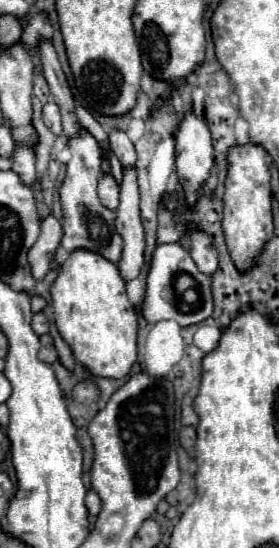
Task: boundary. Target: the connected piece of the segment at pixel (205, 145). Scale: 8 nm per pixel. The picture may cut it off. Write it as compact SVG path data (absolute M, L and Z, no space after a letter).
M187 111L177 127L175 143L177 173L187 193L187 205L193 205L213 167L213 145L205 119Z

